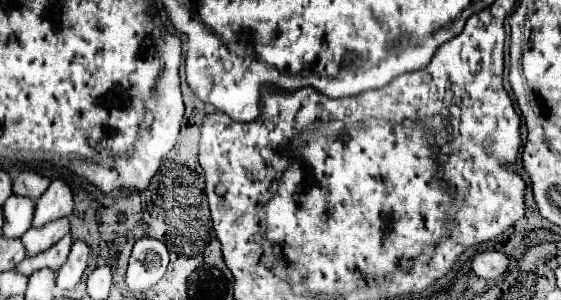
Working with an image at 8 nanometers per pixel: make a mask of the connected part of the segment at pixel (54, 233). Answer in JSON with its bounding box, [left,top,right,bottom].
[22,219,70,255]

